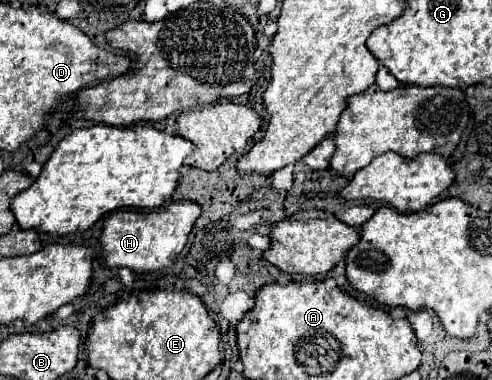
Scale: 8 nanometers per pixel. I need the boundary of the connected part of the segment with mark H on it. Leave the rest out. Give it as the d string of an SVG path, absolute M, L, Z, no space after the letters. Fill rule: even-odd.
M176 201L164 209L154 211L128 211L120 209L104 219L102 255L108 267L128 267L132 271L166 269L176 261L176 255L186 247L194 221L200 217L196 201Z

